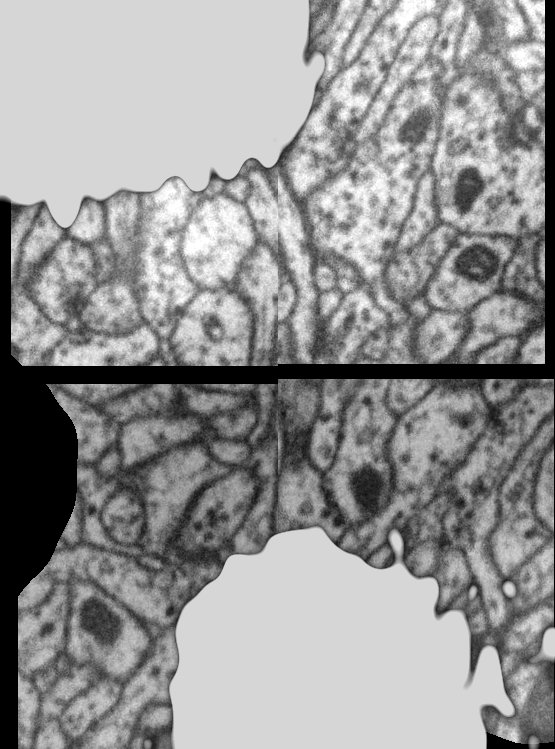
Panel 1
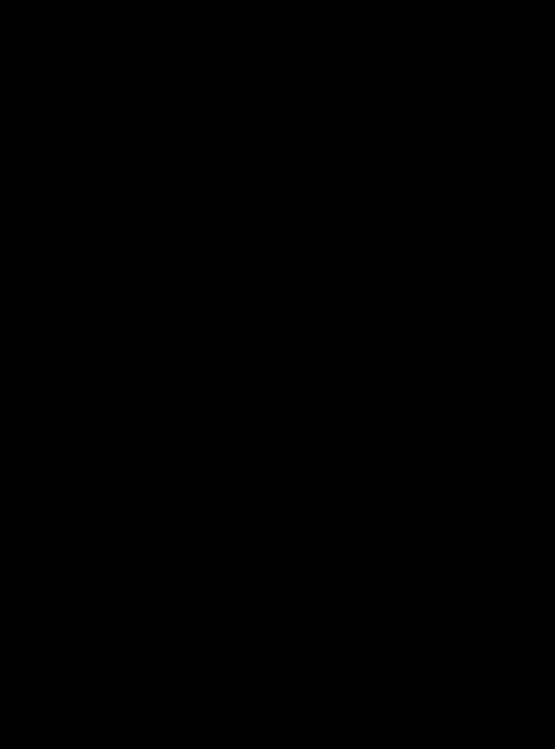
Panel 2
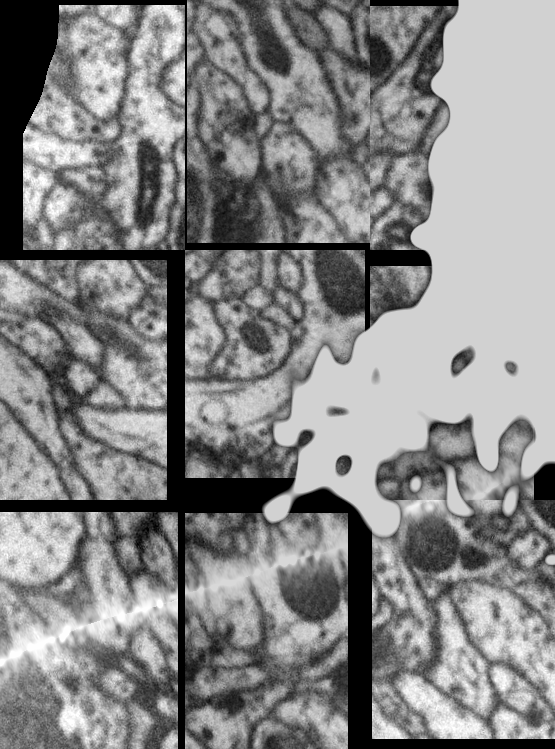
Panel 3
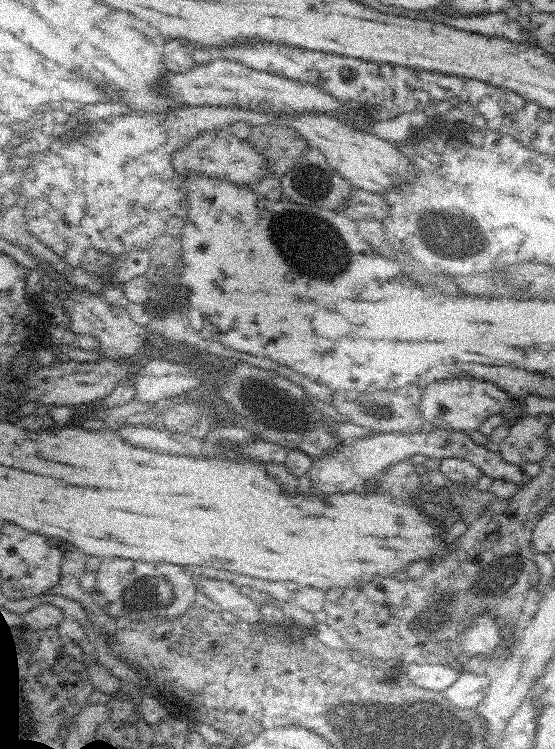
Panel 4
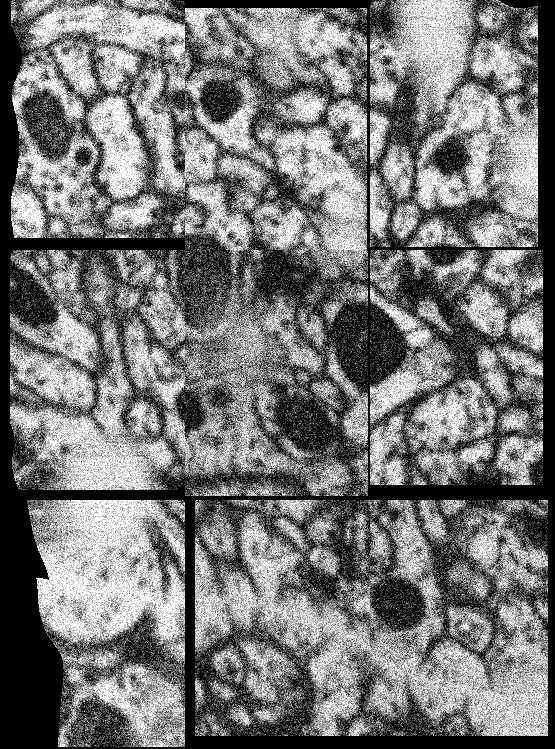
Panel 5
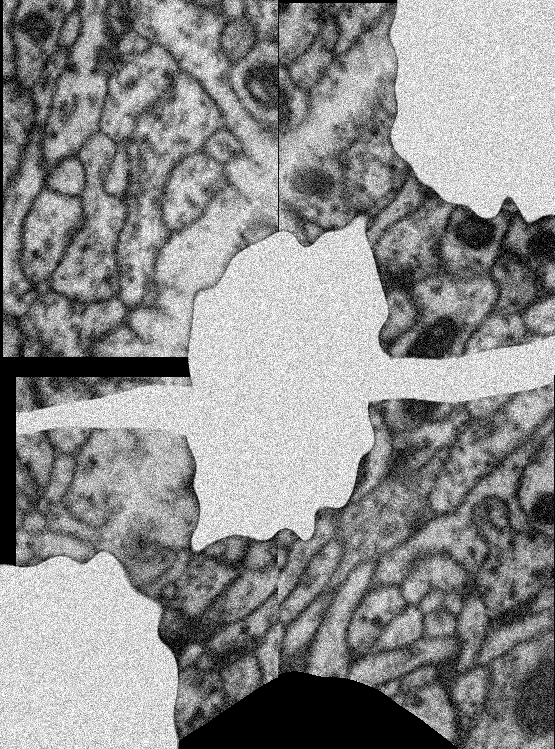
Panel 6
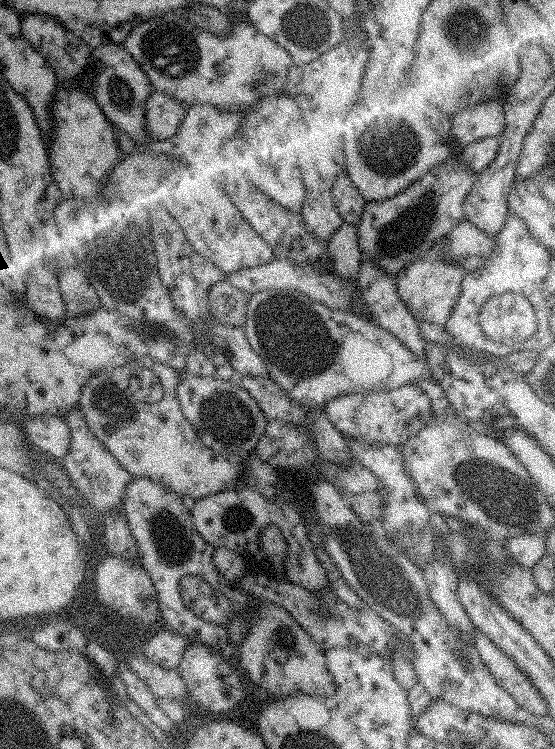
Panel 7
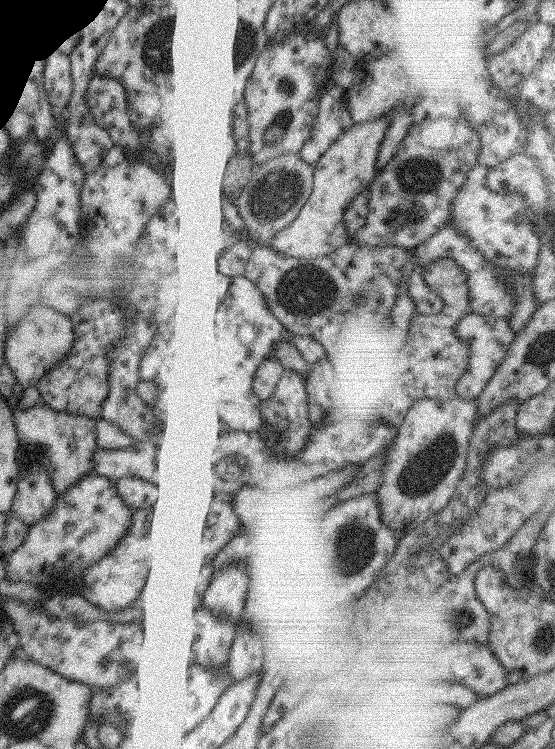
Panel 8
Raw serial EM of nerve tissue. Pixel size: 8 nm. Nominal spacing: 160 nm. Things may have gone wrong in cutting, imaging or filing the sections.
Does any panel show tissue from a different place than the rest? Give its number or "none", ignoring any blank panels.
4

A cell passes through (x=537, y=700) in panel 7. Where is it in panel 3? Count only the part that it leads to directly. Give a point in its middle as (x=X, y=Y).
(x=513, y=690)

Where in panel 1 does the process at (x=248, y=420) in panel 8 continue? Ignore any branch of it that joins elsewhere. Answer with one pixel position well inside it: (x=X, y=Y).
(x=214, y=335)

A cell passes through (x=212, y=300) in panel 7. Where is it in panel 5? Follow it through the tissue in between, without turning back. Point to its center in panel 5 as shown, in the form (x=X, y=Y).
(x=309, y=324)

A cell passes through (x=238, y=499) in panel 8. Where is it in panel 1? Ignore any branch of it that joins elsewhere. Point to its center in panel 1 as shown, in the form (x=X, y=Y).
(x=261, y=280)

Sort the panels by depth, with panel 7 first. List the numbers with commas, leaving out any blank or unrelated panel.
7, 5, 3, 1, 6, 8

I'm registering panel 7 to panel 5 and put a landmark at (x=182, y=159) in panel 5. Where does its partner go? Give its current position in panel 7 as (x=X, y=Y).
(x=118, y=143)

